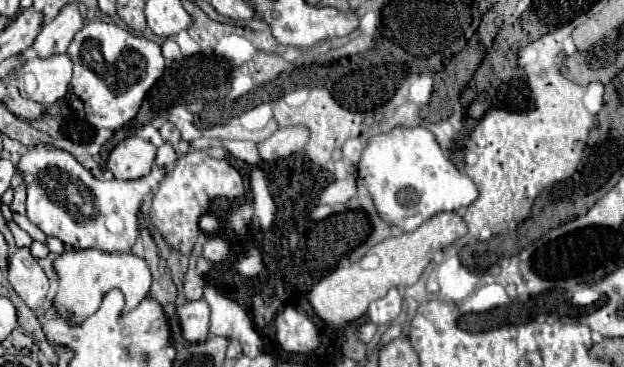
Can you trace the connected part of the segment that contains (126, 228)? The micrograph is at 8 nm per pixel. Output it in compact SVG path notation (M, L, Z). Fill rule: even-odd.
M42 143L34 145L32 149L26 149L26 153L18 161L18 171L22 173L22 179L26 183L28 219L38 229L42 229L48 237L58 237L70 247L76 247L76 249L92 247L106 253L128 253L136 245L138 211L140 211L142 197L154 185L158 185L158 181L166 173L164 167L154 167L152 173L142 179L100 181L88 169L84 169L68 151L56 149L52 145L42 145ZM86 199L88 199L88 215L82 215ZM60 203L66 203L68 209L62 207Z

